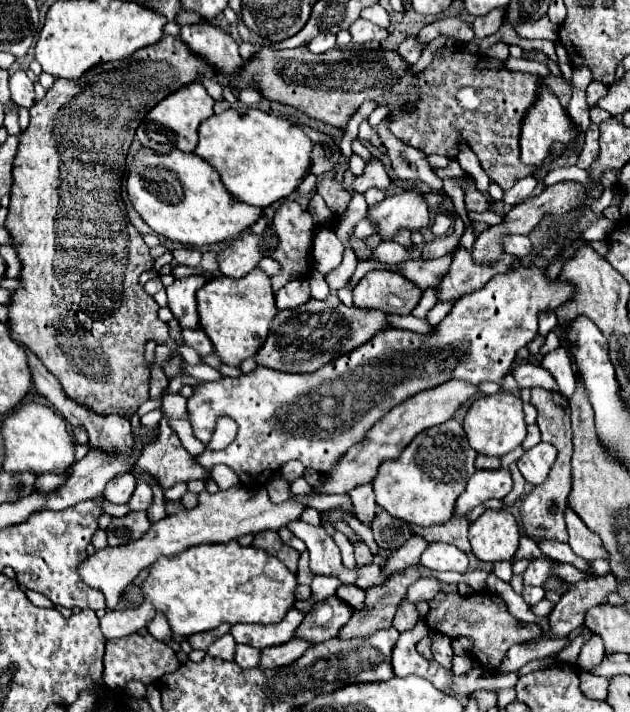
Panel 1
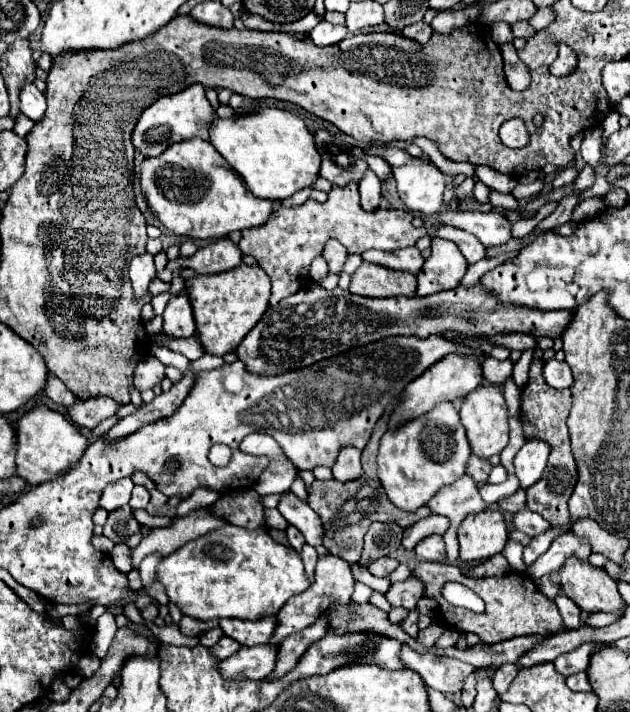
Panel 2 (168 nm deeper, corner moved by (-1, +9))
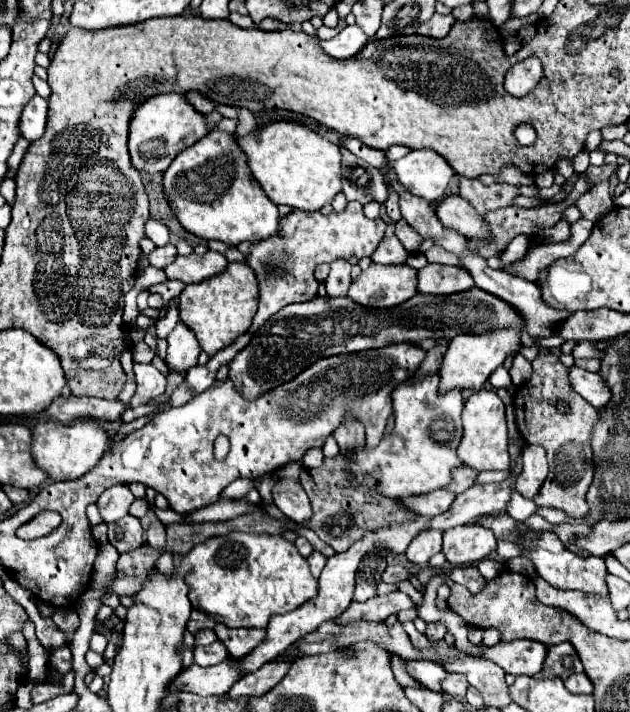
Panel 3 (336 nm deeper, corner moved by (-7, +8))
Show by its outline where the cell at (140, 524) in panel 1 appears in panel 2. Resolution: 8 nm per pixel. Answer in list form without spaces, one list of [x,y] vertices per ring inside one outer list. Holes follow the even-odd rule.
[[[122,506],[114,512],[110,512],[110,516],[104,524],[104,536],[108,536],[114,544],[122,544],[136,530],[138,530],[138,526],[136,526],[136,518],[134,518],[130,506]]]

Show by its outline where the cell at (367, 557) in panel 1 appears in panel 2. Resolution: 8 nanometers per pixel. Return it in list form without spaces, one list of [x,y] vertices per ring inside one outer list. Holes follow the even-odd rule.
[[[378,558],[378,560],[370,562],[368,570],[370,570],[370,574],[374,574],[374,576],[388,576],[396,566],[398,566],[398,560],[392,560],[392,558]]]

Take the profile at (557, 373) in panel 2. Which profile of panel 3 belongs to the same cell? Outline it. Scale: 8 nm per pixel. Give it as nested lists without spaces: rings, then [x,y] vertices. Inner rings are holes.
[[[572,367],[570,369],[570,381],[572,381],[574,391],[578,395],[582,395],[596,409],[604,409],[608,405],[608,401],[612,397],[612,391],[598,373],[590,373],[586,369]]]

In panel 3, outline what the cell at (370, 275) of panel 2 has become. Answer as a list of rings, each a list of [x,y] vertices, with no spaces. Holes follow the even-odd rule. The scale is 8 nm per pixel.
[[[372,263],[350,285],[348,297],[364,307],[390,309],[416,295],[416,269],[408,265],[382,267]]]

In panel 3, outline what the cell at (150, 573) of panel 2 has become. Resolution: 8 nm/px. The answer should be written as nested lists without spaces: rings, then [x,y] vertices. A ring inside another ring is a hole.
[[[154,521],[150,523],[148,531],[146,531],[146,541],[156,547],[156,549],[162,549],[164,547],[164,541],[166,541],[166,533],[164,533],[164,525],[160,521]]]

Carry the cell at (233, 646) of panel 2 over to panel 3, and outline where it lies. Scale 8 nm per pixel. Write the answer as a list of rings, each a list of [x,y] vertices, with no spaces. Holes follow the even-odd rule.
[[[212,643],[212,645],[196,645],[194,647],[194,663],[200,665],[200,667],[210,667],[210,665],[216,665],[216,663],[222,663],[226,661],[228,655],[226,655],[226,649],[222,647],[222,643]]]

